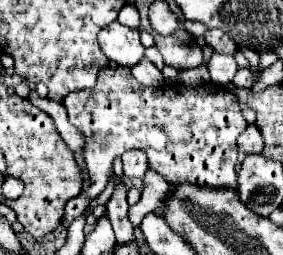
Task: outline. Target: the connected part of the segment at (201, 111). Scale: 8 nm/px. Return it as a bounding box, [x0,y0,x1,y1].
[64,68,248,228]

